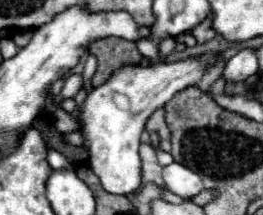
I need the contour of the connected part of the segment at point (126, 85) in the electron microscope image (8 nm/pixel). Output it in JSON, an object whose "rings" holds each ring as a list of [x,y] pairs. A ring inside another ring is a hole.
{"rings":[[[204,53],[180,63],[158,63],[150,67],[124,65],[104,85],[88,93],[80,107],[78,121],[84,143],[90,151],[90,167],[98,175],[102,187],[112,195],[132,195],[142,187],[142,163],[138,155],[140,135],[146,119],[164,103],[168,103],[178,91],[196,85],[206,69],[218,55]]]}

